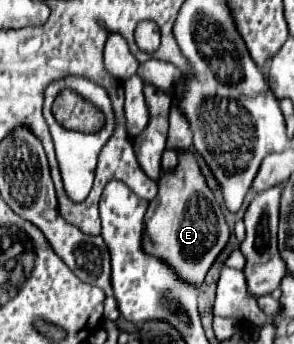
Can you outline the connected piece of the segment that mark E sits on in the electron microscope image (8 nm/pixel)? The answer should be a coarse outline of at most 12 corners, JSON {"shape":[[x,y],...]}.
{"shape":[[192,153],[160,177],[144,251],[200,287],[230,229]]}

